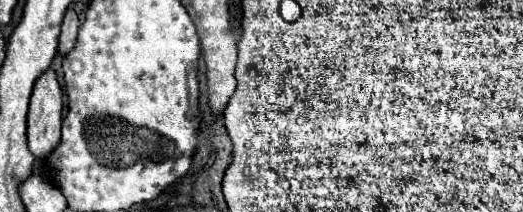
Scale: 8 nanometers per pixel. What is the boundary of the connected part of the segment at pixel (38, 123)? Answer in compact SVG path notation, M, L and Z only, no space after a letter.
M47 69L33 87L27 113L29 151L37 159L45 159L61 141L61 97L55 71Z

